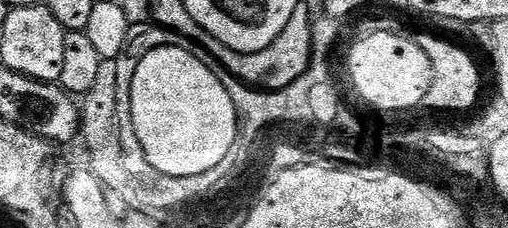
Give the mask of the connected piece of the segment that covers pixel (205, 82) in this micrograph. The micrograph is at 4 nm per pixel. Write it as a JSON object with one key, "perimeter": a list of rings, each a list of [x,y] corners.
{"perimeter":[[[158,48],[141,58],[133,74],[132,102],[134,128],[138,134],[138,141],[141,143],[141,150],[150,166],[164,175],[172,175],[174,178],[190,178],[194,175],[205,174],[206,171],[213,169],[218,162],[221,162],[222,158],[226,158],[230,149],[238,144],[238,117],[234,102],[231,101],[222,82],[216,77],[215,71],[208,69],[205,61],[196,58],[187,48]]]}

